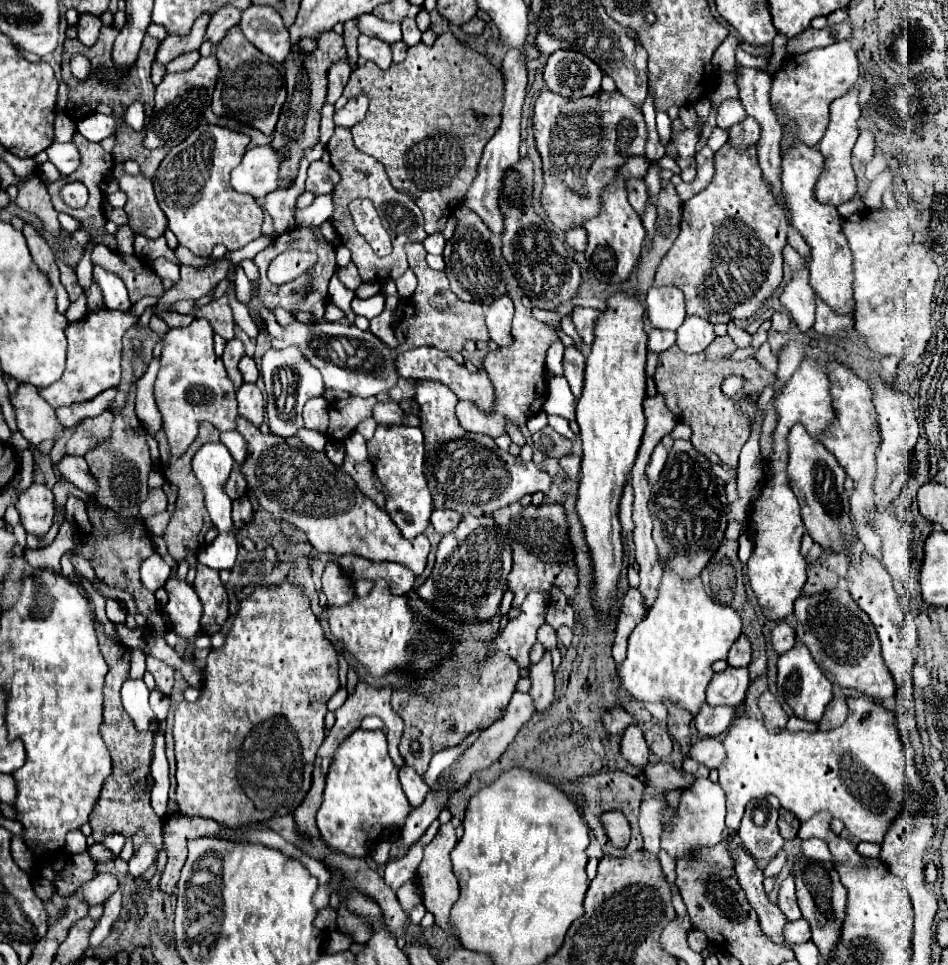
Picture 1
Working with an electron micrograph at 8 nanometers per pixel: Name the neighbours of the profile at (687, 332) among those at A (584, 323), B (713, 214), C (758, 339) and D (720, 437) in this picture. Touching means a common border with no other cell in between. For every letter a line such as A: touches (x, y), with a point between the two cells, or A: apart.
A: apart
B: touches (703, 318)
C: apart
D: touches (693, 353)

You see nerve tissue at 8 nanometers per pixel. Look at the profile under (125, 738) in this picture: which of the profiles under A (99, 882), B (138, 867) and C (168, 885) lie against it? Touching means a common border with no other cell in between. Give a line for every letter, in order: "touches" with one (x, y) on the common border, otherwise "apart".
A: apart
B: touches (152, 846)
C: touches (160, 831)

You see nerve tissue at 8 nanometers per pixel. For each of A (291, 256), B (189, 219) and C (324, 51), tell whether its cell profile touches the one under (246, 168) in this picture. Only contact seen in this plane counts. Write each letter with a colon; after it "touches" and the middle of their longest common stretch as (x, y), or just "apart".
A: apart
B: touches (234, 187)
C: touches (283, 162)

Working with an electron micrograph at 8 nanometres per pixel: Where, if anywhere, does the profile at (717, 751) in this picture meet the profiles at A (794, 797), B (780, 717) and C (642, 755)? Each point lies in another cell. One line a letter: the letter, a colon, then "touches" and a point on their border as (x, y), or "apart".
A: touches (725, 754)
B: apart
C: apart

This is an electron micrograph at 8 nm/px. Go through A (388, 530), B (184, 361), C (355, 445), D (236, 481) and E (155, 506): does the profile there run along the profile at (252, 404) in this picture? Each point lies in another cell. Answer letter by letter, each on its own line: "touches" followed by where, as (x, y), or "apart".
A: touches (248, 421)
B: touches (236, 403)
C: apart
D: apart
E: apart

